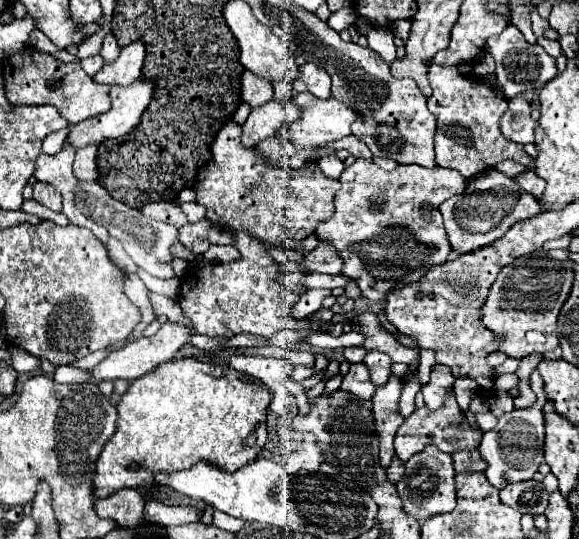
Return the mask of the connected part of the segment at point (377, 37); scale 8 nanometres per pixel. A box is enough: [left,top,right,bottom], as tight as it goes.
[367,27,395,65]

